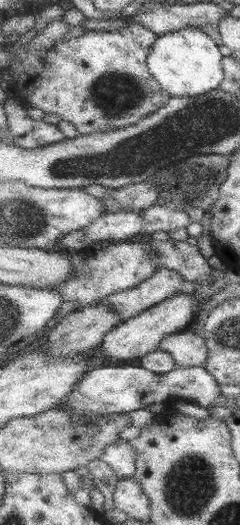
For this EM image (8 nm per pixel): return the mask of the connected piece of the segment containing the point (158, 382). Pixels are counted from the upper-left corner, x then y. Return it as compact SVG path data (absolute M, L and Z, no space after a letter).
M141 365L95 367L85 374L83 381L70 393L62 407L71 412L75 409L77 414L84 414L90 419L94 414L99 416L111 413L128 414L130 411L163 404L164 401L174 398L209 409L220 402L220 389L222 389L220 384L216 376L202 366L177 367L167 374L150 371Z

